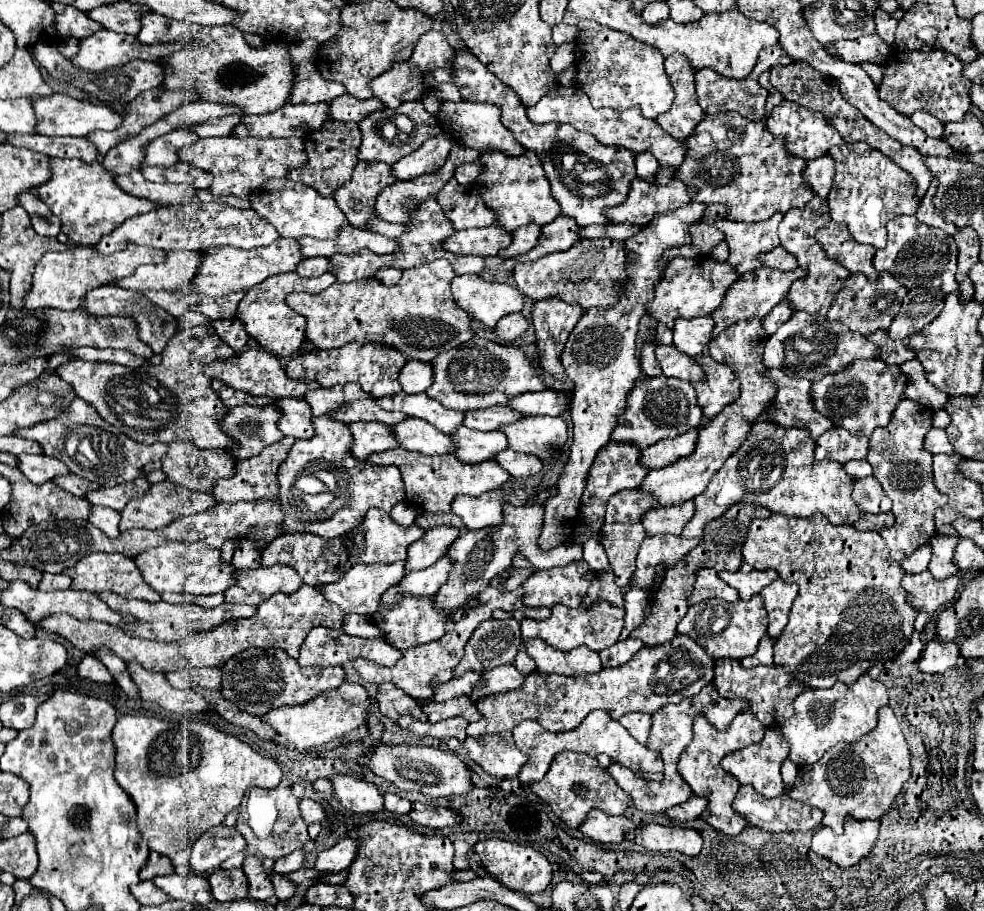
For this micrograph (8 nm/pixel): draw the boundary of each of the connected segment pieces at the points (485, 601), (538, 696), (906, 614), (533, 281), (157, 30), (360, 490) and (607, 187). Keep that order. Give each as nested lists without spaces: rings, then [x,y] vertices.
[[[495,578],[485,592],[481,592],[477,596],[479,604],[469,608],[467,612],[463,612],[461,620],[457,620],[453,624],[453,628],[449,632],[445,632],[439,640],[431,642],[431,644],[421,644],[421,646],[415,646],[415,648],[409,648],[403,652],[403,658],[399,660],[399,664],[395,664],[395,668],[383,668],[375,662],[369,662],[369,660],[355,660],[353,666],[357,668],[357,672],[363,676],[365,682],[373,682],[373,684],[383,684],[383,682],[393,682],[397,688],[405,690],[407,696],[415,698],[417,702],[419,700],[425,700],[427,696],[431,696],[431,684],[435,680],[451,680],[453,678],[453,670],[455,666],[459,664],[459,660],[463,658],[463,652],[465,652],[465,644],[467,640],[471,638],[471,634],[475,632],[475,628],[485,622],[485,620],[491,620],[493,616],[493,610],[501,608],[501,610],[517,610],[523,606],[523,588],[517,588],[517,590],[503,590],[499,588],[499,580]]]
[[[675,636],[671,640],[671,644],[661,644],[659,648],[641,648],[627,664],[623,664],[623,668],[603,668],[601,672],[587,674],[585,678],[531,672],[527,676],[523,688],[485,696],[485,698],[477,700],[477,708],[483,714],[483,718],[481,718],[483,722],[479,722],[481,724],[479,730],[475,726],[473,734],[479,736],[479,734],[507,732],[507,730],[513,730],[523,720],[535,720],[549,732],[569,732],[569,730],[577,728],[585,720],[585,716],[593,710],[603,710],[613,720],[619,720],[623,714],[629,714],[629,712],[653,714],[653,712],[661,710],[665,704],[679,704],[683,698],[695,696],[703,686],[711,684],[713,666],[715,666],[715,662],[707,654],[703,654],[703,648],[699,648],[699,644],[695,644],[695,640],[691,640],[689,636]]]
[[[771,514],[769,518],[753,518],[747,530],[747,538],[743,542],[743,560],[747,564],[751,564],[755,570],[765,570],[765,568],[773,568],[777,570],[777,574],[785,580],[785,582],[795,582],[799,586],[799,594],[801,598],[797,598],[791,606],[791,614],[789,614],[789,622],[785,626],[785,630],[781,632],[781,636],[777,638],[775,644],[775,664],[785,666],[799,682],[803,682],[809,688],[831,688],[835,682],[843,682],[843,684],[853,684],[861,674],[865,674],[869,668],[883,664],[885,660],[895,658],[897,654],[903,652],[903,648],[909,644],[915,628],[915,618],[917,618],[917,610],[907,602],[907,592],[901,588],[901,578],[905,576],[905,572],[899,568],[897,562],[889,562],[883,554],[885,552],[885,544],[883,538],[879,536],[879,532],[859,532],[849,524],[843,526],[833,526],[829,520],[823,520],[823,516],[811,516],[811,520],[807,518],[791,518],[791,516],[783,516],[783,514]]]
[[[579,240],[577,246],[569,248],[567,252],[553,252],[547,254],[533,264],[515,264],[511,270],[513,280],[517,282],[517,290],[533,300],[545,300],[545,298],[559,298],[569,304],[579,304],[581,310],[589,308],[613,308],[619,300],[619,286],[627,280],[625,272],[625,260],[623,260],[623,248],[625,244],[619,240]]]
[[[155,12],[143,16],[143,28],[137,34],[139,42],[143,44],[171,44],[179,40],[181,36],[193,36],[193,44],[173,52],[163,62],[165,66],[165,88],[195,88],[205,100],[209,102],[221,102],[221,104],[239,104],[243,106],[243,114],[265,114],[273,112],[281,106],[285,106],[291,98],[293,90],[293,78],[295,78],[295,66],[291,64],[291,56],[287,50],[287,44],[283,42],[265,42],[261,48],[249,48],[243,40],[243,34],[237,28],[211,28],[211,26],[199,26],[199,24],[183,24],[179,20],[167,20],[165,16],[159,16]]]
[[[331,414],[313,418],[313,424],[315,436],[297,440],[277,472],[285,532],[309,532],[321,538],[339,538],[359,526],[369,508],[391,512],[395,504],[405,500],[399,468],[377,466],[367,460],[357,460],[351,454],[353,436],[349,424],[335,420]]]
[[[471,52],[457,54],[455,58],[455,86],[463,92],[467,102],[491,102],[501,108],[503,126],[513,132],[513,136],[523,144],[527,150],[533,150],[551,182],[551,194],[559,202],[563,214],[575,218],[579,226],[589,224],[605,224],[609,222],[603,210],[619,206],[627,200],[629,188],[635,174],[635,154],[621,146],[605,146],[597,142],[591,134],[579,132],[569,124],[545,124],[539,126],[527,118],[525,106],[521,104],[519,96],[503,82],[497,80],[495,74],[487,70],[485,64],[479,62]]]

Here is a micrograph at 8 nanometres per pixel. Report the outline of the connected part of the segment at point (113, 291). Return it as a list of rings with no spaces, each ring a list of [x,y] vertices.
[[[111,284],[111,286],[99,286],[99,288],[91,290],[85,296],[81,308],[87,310],[87,312],[91,312],[91,314],[95,314],[95,316],[111,316],[111,314],[127,314],[127,316],[133,316],[137,320],[137,324],[139,324],[141,340],[147,346],[151,346],[151,350],[155,354],[161,354],[163,348],[165,348],[165,344],[167,344],[167,340],[177,332],[177,324],[167,324],[171,316],[163,308],[151,304],[141,292],[125,290],[125,288],[119,288],[115,284]]]

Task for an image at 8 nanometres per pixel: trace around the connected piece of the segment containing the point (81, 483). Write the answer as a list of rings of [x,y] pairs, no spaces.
[[[71,474],[71,476],[59,476],[59,478],[55,478],[53,482],[55,482],[59,488],[63,488],[63,490],[67,490],[67,492],[71,492],[73,496],[79,496],[79,498],[85,498],[89,490],[93,490],[93,488],[97,490],[97,488],[99,488],[97,484],[85,482],[83,478],[79,478],[79,476],[75,476],[75,474]]]

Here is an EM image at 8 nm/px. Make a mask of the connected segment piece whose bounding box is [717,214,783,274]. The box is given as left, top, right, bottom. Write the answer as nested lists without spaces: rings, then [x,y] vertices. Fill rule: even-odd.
[[[775,214],[771,220],[755,224],[743,224],[727,218],[717,220],[719,230],[725,232],[725,240],[729,242],[727,262],[741,274],[761,268],[761,260],[757,256],[763,252],[771,252],[775,246],[779,246],[777,226],[781,218],[781,214]]]

